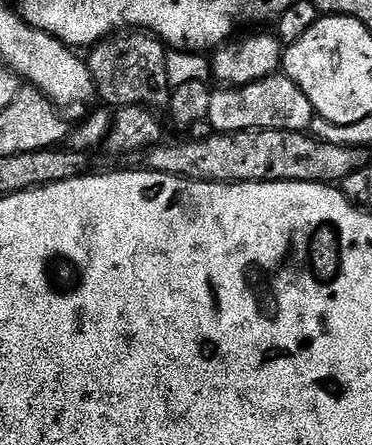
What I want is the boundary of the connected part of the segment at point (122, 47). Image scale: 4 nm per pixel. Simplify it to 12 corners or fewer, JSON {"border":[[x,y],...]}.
{"border":[[136,30],[89,48],[97,98],[133,107],[167,90],[167,48]]}

